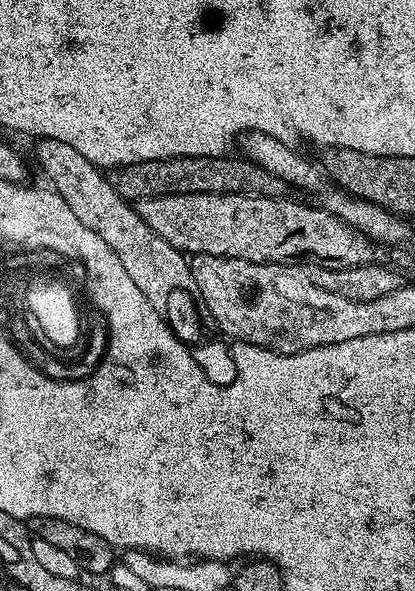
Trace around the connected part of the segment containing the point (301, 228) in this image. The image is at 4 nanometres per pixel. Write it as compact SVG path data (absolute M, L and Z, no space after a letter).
M170 195L138 200L134 209L153 233L191 257L216 255L254 263L294 264L302 261L333 269L369 265L377 259L376 244L348 223L323 210L322 206L294 203L290 197Z

